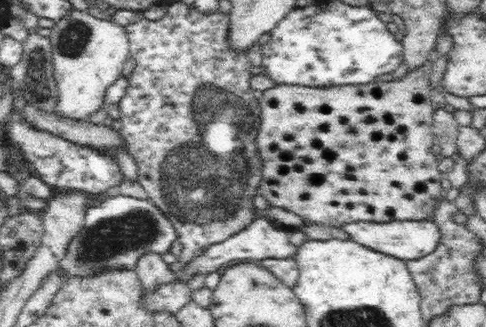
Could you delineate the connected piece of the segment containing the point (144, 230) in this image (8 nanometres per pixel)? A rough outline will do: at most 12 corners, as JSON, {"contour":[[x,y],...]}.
{"contour":[[103,196],[59,262],[67,276],[135,270],[167,253],[172,223],[149,199]]}

